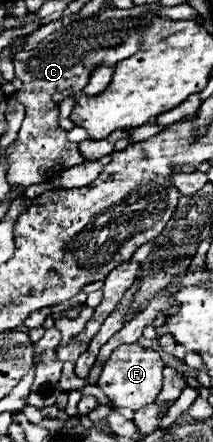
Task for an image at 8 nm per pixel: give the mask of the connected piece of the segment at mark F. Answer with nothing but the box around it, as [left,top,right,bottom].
[97,345,163,411]

